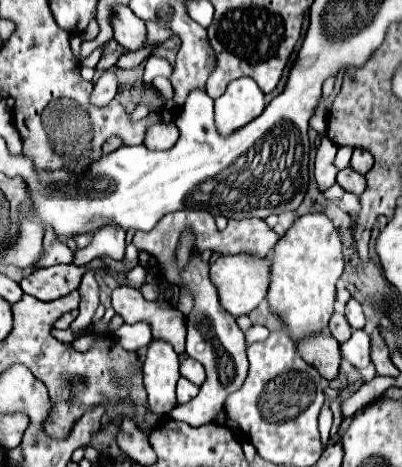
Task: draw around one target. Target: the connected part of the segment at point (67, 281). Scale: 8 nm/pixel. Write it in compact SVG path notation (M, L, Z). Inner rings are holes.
M95 259L87 265L55 265L55 267L41 267L41 269L35 269L35 273L27 275L23 281L21 281L21 289L27 293L27 295L33 295L37 297L39 301L53 301L53 299L59 299L59 297L65 297L69 295L71 291L75 291L79 287L79 281L81 277L89 271L89 269L103 269L105 273L113 275L115 281L119 285L127 285L129 281L125 279L123 273L107 267L101 259Z

